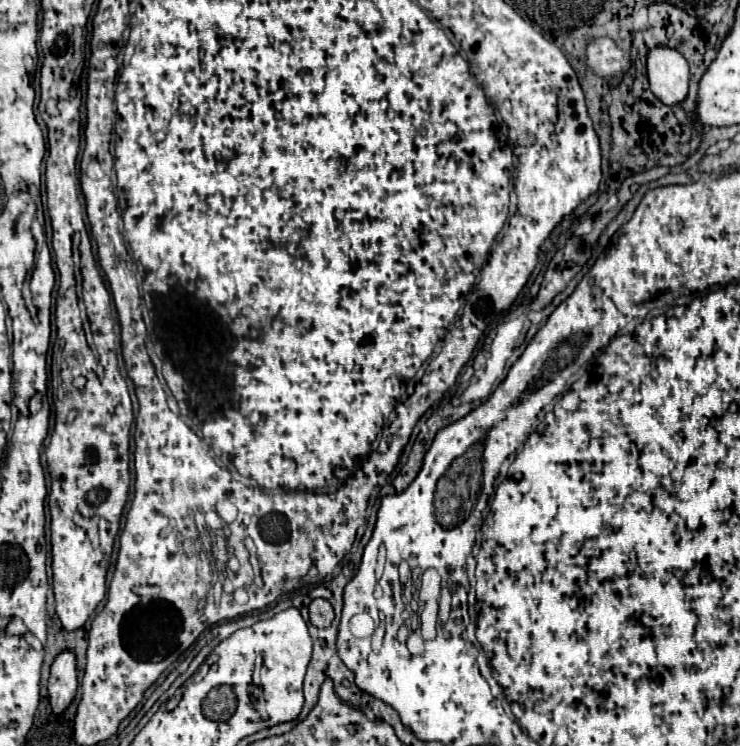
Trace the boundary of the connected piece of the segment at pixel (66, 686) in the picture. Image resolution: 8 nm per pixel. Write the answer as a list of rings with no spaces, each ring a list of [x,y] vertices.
[[[65,650],[61,652],[53,666],[51,666],[51,678],[49,678],[49,704],[53,714],[63,714],[67,706],[73,702],[77,692],[77,668],[75,668],[75,656]]]

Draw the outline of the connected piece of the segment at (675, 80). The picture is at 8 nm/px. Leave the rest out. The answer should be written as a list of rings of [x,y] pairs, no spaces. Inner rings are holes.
[[[655,48],[647,58],[651,92],[667,106],[681,104],[689,92],[689,64],[673,48]]]

